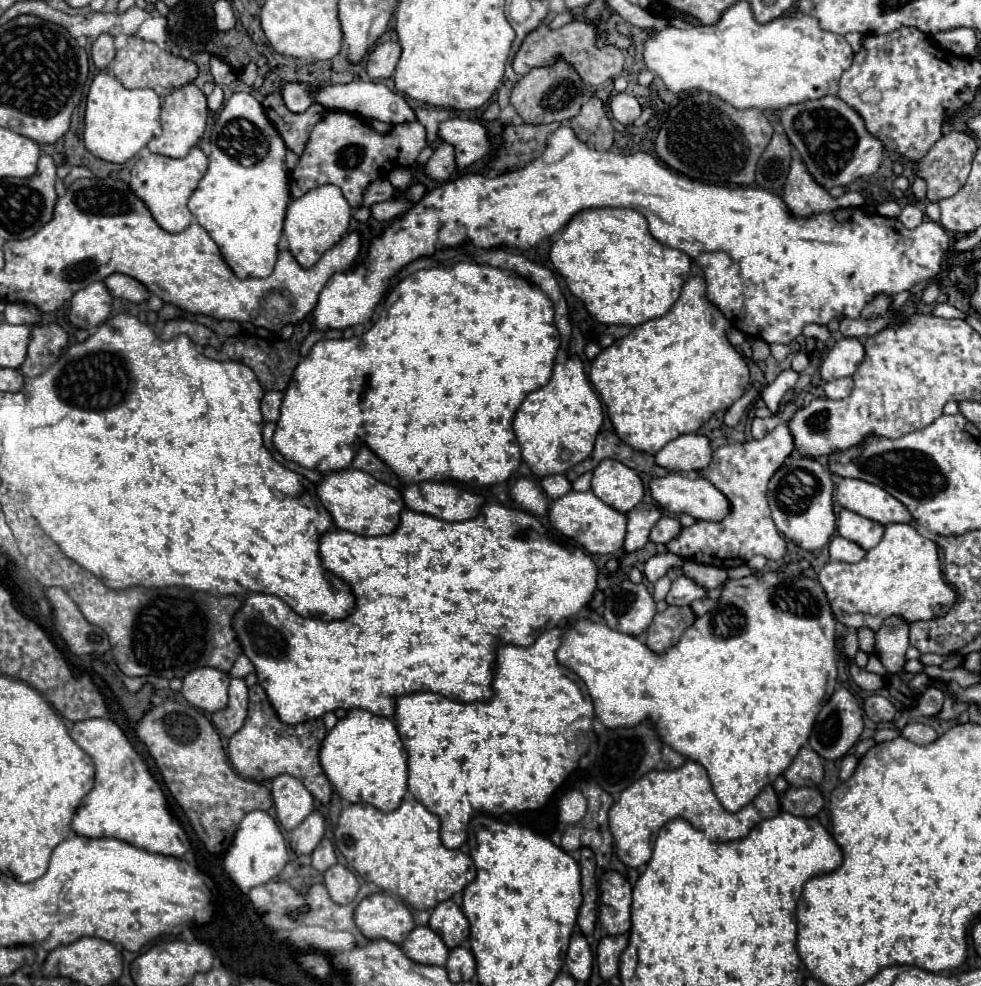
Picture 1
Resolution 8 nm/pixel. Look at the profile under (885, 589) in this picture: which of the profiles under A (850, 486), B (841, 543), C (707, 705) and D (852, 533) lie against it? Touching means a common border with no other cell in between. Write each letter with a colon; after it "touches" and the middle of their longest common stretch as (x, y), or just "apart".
A: touches (899, 522)
B: touches (847, 561)
C: touches (827, 599)
D: touches (879, 541)

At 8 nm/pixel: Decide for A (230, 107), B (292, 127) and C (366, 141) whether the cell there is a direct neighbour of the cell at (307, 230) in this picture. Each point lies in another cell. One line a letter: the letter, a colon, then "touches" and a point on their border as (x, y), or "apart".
A: touches (286, 209)
B: apart
C: touches (323, 185)

